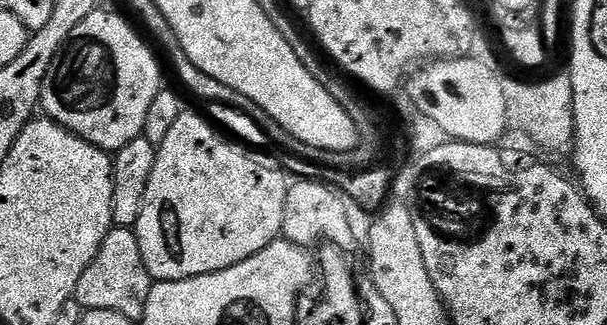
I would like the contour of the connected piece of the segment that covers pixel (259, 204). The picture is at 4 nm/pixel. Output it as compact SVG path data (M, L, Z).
M184 111L180 119L176 119L172 131L168 131L167 138L162 145L157 146L156 167L152 169L152 179L148 181L148 191L144 193L144 207L140 211L140 219L132 227L140 243L140 255L144 259L144 267L150 273L155 282L159 281L183 281L209 273L219 273L228 267L236 267L236 263L244 263L252 255L264 251L264 247L271 245L273 241L282 237L282 224L284 223L284 207L288 203L288 191L291 182L286 181L286 173L282 169L273 169L262 161L257 161L246 149L225 141L204 118L198 113Z

